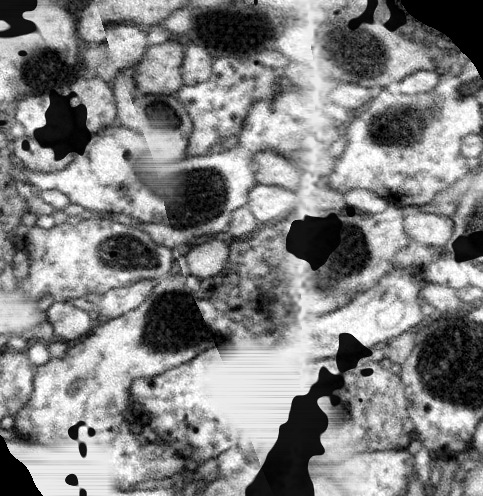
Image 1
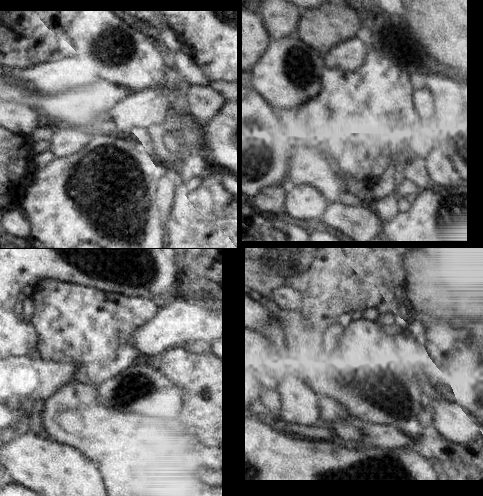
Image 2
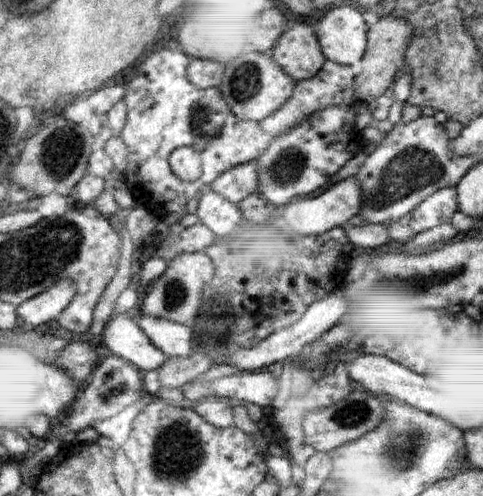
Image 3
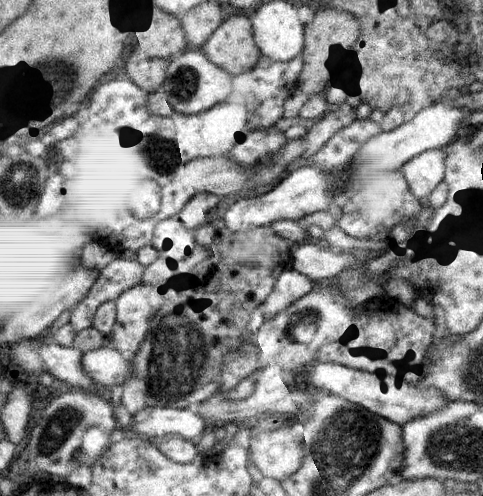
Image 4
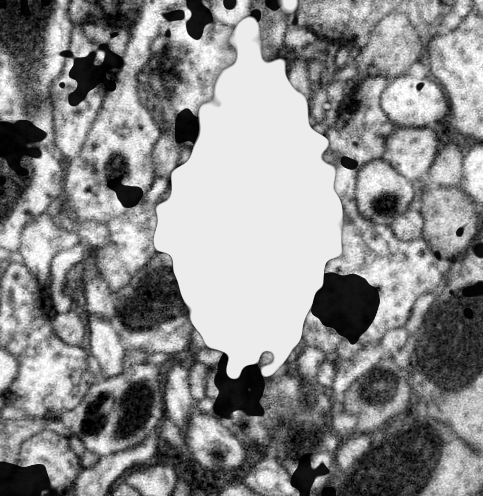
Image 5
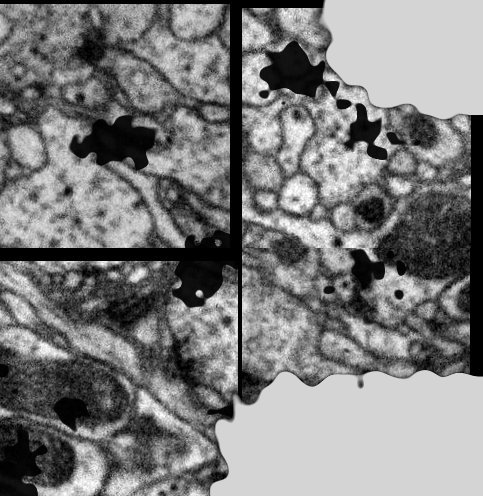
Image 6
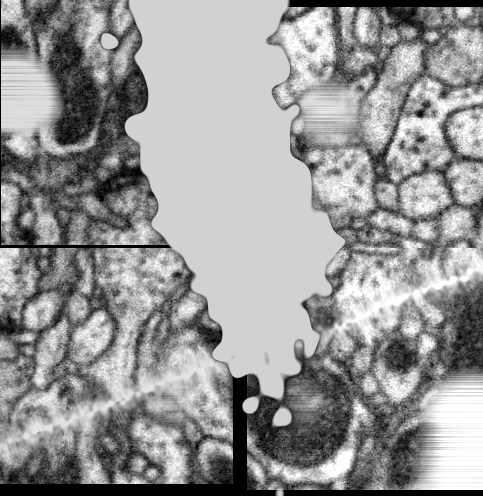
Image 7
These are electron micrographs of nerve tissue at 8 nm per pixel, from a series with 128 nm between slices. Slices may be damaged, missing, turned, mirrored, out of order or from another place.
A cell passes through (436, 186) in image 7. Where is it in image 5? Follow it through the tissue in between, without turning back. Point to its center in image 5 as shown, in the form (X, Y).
(380, 193)

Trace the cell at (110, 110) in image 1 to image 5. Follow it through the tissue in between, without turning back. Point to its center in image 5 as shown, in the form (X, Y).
(410, 150)

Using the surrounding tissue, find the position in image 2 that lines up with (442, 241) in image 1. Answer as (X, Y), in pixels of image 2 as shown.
(191, 111)

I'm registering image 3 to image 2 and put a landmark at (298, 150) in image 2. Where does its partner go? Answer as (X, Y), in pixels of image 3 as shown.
(223, 173)

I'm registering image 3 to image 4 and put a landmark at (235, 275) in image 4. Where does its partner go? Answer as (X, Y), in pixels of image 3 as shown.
(293, 273)

